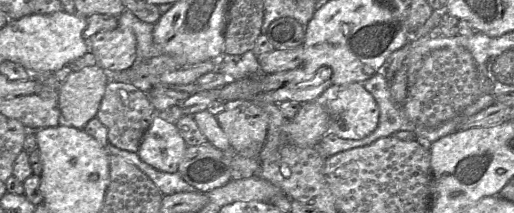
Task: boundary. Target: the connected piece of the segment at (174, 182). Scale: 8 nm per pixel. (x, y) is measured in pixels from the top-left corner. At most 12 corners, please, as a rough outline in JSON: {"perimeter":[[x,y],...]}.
{"perimeter":[[110,143],[110,155],[139,168],[163,195],[197,191],[178,172],[157,170]]}

